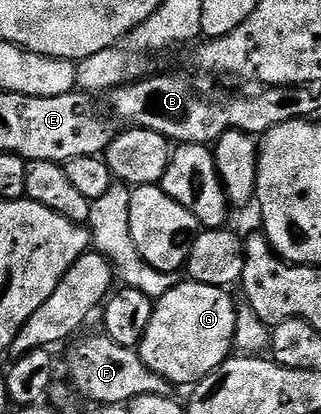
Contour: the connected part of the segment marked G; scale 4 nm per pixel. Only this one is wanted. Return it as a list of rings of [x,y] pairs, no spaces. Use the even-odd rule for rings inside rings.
[[[178,281],[162,299],[156,300],[151,313],[151,325],[147,325],[147,333],[143,333],[143,341],[139,348],[147,369],[159,373],[159,377],[163,377],[170,385],[196,385],[200,379],[207,377],[207,373],[223,365],[223,361],[230,358],[234,350],[233,338],[237,324],[237,307],[229,294],[224,287]]]

